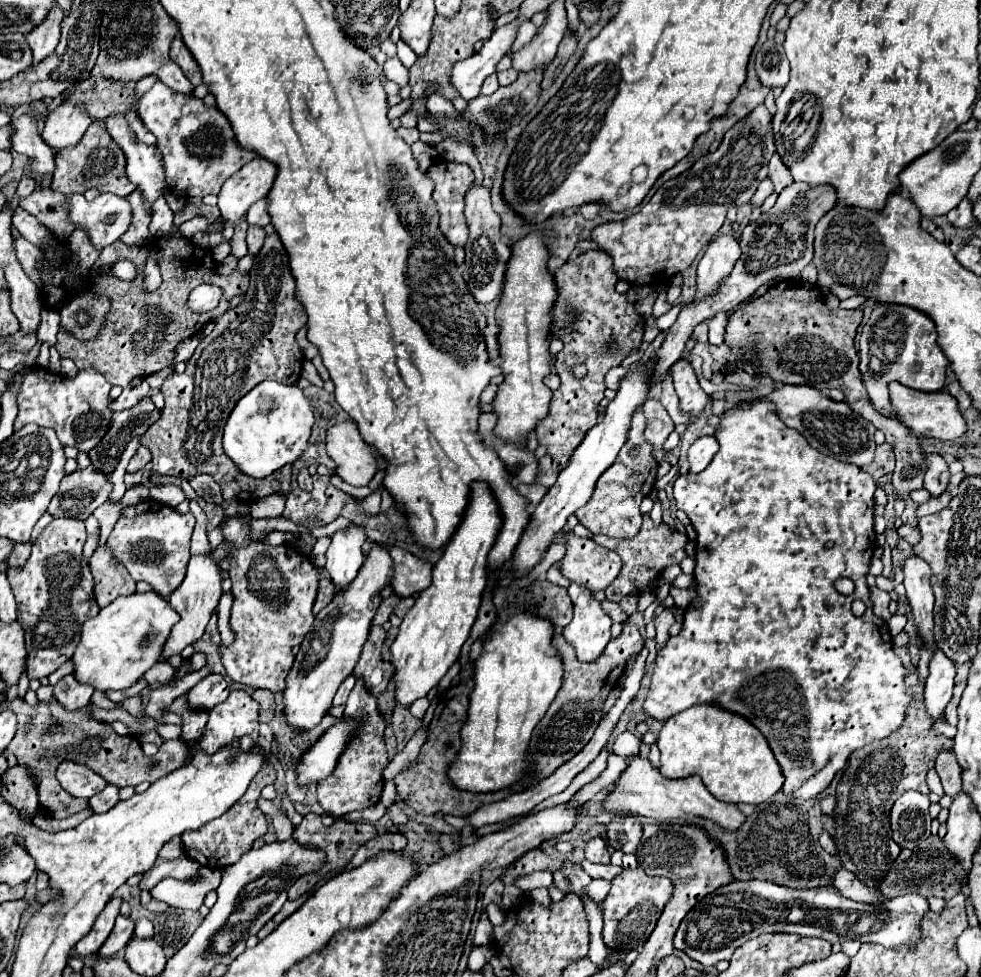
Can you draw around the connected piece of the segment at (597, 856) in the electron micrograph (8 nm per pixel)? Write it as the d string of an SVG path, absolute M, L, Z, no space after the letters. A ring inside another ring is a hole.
M601 837L589 839L585 845L585 859L591 863L609 863L609 853Z

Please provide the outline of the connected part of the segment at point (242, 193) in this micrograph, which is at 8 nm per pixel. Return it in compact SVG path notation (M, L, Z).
M255 157L253 161L243 165L241 171L231 175L223 183L217 195L221 217L233 223L241 221L241 217L245 217L247 209L255 201L267 197L275 175L277 175L277 169L273 169L273 163L261 157Z

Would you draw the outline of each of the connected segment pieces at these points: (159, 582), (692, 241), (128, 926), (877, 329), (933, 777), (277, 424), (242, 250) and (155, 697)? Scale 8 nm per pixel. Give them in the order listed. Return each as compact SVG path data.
M149 501L137 507L125 507L121 517L111 531L107 545L125 565L133 581L149 583L161 597L169 597L183 581L189 563L189 541L195 527L195 517L191 513L177 513L171 507L157 507Z
M757 105L745 119L737 121L737 125L733 125L725 133L717 151L707 153L705 157L695 161L689 171L685 171L683 175L659 187L655 195L651 197L651 201L639 213L631 215L625 221L615 221L611 225L599 225L593 231L593 241L611 255L613 267L619 279L625 279L629 285L661 285L661 283L667 283L669 277L685 271L691 265L697 253L719 233L727 217L727 209L731 205L749 203L757 185L767 177L767 165L775 153L771 119L773 115L767 111L767 107Z
M119 915L117 921L115 921L115 927L111 931L111 935L107 937L107 941L103 943L103 947L99 949L99 957L111 957L115 955L119 949L123 949L129 939L133 937L133 929L135 929L135 923L129 919L129 917L123 917Z
M877 305L863 325L861 339L859 339L859 371L865 381L865 389L873 407L885 415L897 419L891 401L885 401L891 381L899 381L905 387L935 393L945 387L945 369L947 359L937 345L937 331L933 321L925 317L921 311L913 311L903 305Z
M934 768L927 773L926 783L931 792L936 793L939 796L944 794L940 778Z
M263 381L253 387L231 411L223 433L223 449L243 475L263 479L285 465L293 465L305 453L311 427L311 403L297 385Z
M241 221L235 225L235 233L231 239L231 255L235 259L241 259L247 255L247 245L245 245L245 233L247 233L247 223Z
M203 667L201 671L195 671L195 673L189 673L185 675L183 679L179 679L179 683L175 685L165 685L161 689L151 690L149 686L144 688L140 693L141 696L147 695L149 697L149 703L145 707L145 713L155 719L159 725L163 725L163 713L169 711L171 703L181 697L183 693L187 693L197 681L201 681L203 677L209 675L209 667Z

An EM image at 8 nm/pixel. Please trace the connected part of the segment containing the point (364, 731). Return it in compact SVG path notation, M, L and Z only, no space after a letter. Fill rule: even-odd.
M357 681L357 685L353 687L353 691L345 703L343 717L353 717L353 719L361 717L365 723L357 729L357 733L353 733L353 737L345 745L345 751L337 759L335 771L327 779L317 783L319 805L325 809L325 813L333 815L335 819L343 817L351 811L361 811L361 809L375 805L379 801L381 789L383 789L381 773L389 765L387 749L383 743L385 721L383 721L381 713L377 711L377 699L369 691L365 691L365 685L361 685L361 681Z

